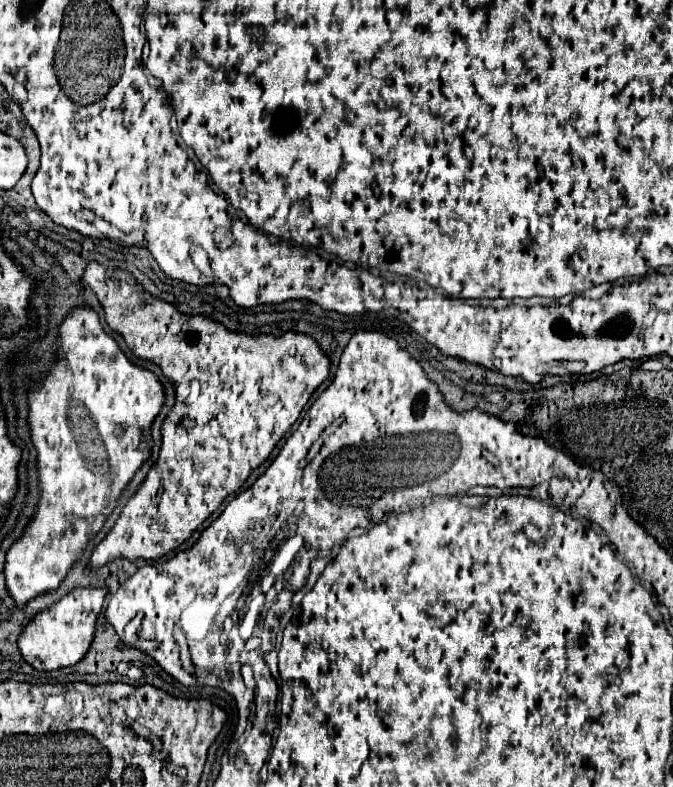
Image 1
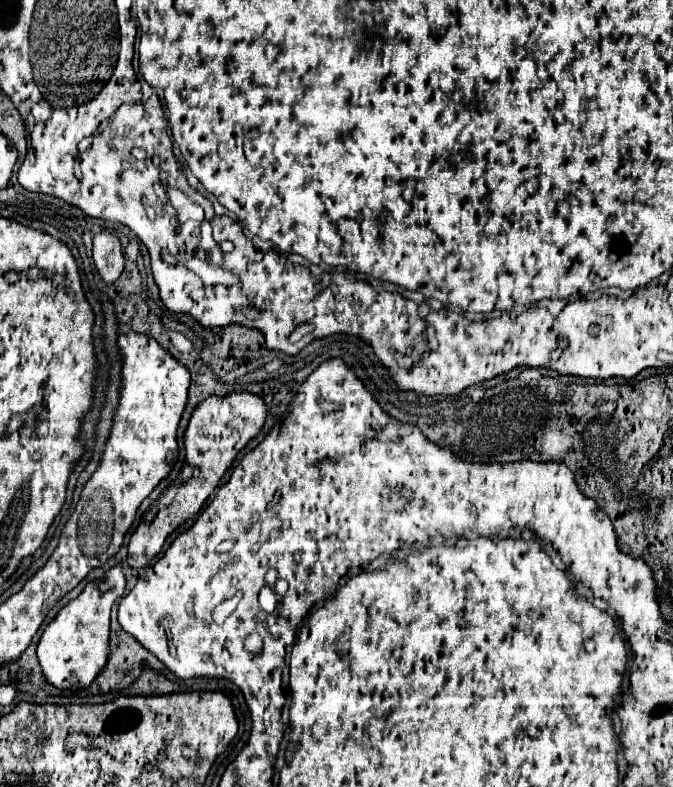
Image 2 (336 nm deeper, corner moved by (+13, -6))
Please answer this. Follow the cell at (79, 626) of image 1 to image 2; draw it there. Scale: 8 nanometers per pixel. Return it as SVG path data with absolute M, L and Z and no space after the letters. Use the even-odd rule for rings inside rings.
M114 566L104 580L90 582L82 594L68 602L54 622L48 624L38 644L38 660L50 684L60 690L76 692L90 686L94 678L106 668L110 656L110 610L124 594L124 586L124 568Z

